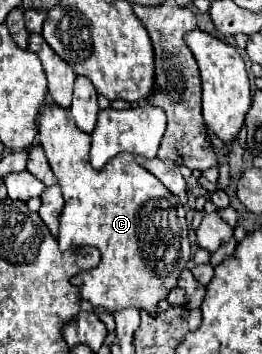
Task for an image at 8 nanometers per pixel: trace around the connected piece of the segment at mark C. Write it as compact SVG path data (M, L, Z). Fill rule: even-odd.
M45 107L41 111L39 139L65 197L57 238L59 249L66 251L89 245L97 247L101 253L99 265L91 271L77 273L71 279L71 285L79 289L81 299L89 301L93 309L105 309L113 315L121 309L133 307L137 311L151 311L151 315L155 315L155 311L159 311L159 301L165 299L173 287L177 287L179 275L191 261L185 207L155 175L147 173L147 169L143 169L131 153L119 153L103 169L93 169L89 163L89 135L75 127L71 113L63 107Z

